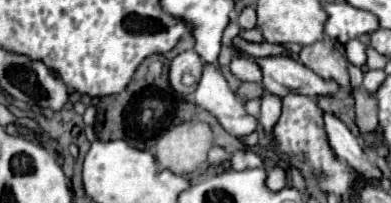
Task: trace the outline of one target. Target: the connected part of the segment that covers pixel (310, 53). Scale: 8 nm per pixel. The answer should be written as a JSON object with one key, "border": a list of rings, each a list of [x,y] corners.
{"border":[[[323,39],[309,47],[303,47],[299,53],[299,61],[307,65],[321,79],[333,79],[341,91],[349,93],[349,63],[345,59],[345,47],[337,41]]]}

